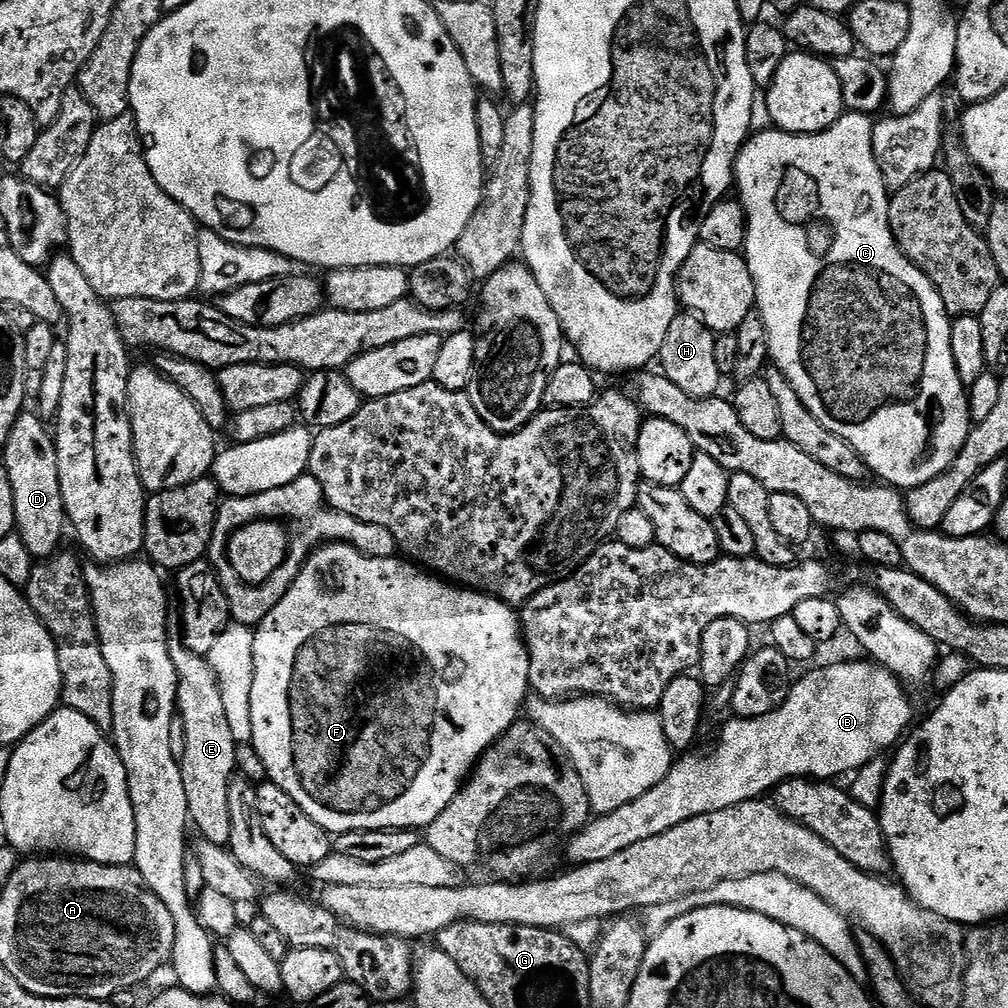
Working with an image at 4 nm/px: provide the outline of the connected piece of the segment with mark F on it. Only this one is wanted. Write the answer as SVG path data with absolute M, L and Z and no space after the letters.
M325 543L313 551L300 567L290 590L255 629L254 682L250 693L251 746L265 762L268 780L282 786L282 790L286 790L286 794L290 794L290 798L294 798L294 802L329 834L383 828L427 829L434 818L450 806L485 750L517 723L519 716L516 715L519 712L521 715L530 695L528 648L513 605L415 570L420 571L400 558L383 560L362 554L350 544Z

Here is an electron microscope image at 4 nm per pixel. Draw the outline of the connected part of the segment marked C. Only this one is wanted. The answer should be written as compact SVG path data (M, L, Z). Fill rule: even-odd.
M845 111L825 132L815 132L812 136L794 136L790 132L769 130L749 135L740 153L736 156L734 169L734 188L738 193L740 205L748 216L748 233L744 239L742 255L748 261L748 269L754 278L756 291L755 311L759 312L768 335L768 354L775 371L788 379L790 386L802 398L806 410L826 426L838 438L850 442L854 450L864 460L869 473L877 472L885 485L897 490L917 488L930 478L950 467L954 458L964 449L964 443L973 427L968 414L968 394L966 385L958 378L954 366L954 354L950 354L950 326L953 317L949 316L938 290L930 282L928 275L896 244L888 221L888 202L890 191L883 178L874 156L872 145L873 117L857 112Z

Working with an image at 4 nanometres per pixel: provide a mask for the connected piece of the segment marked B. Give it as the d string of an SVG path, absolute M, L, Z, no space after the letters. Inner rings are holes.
M867 662L868 664L828 664L825 668L816 668L813 672L808 672L804 677L797 679L793 683L790 694L786 698L786 702L778 710L774 710L770 714L766 714L762 718L754 718L753 720L741 720L732 718L732 721L725 726L720 732L720 741L713 746L712 752L708 752L705 756L688 756L692 754L684 754L684 756L673 763L672 768L666 774L666 778L662 778L662 782L658 782L658 786L654 786L654 790L650 790L646 794L642 794L642 798L634 798L634 802L626 802L626 806L622 806L618 810L614 810L605 816L597 815L595 818L589 819L581 832L576 833L571 837L566 844L568 848L568 864L579 866L589 864L590 862L602 862L602 858L614 858L614 854L618 854L618 850L626 850L626 846L634 846L634 842L646 842L646 838L654 838L658 834L666 834L666 830L674 830L674 826L682 826L682 822L686 822L695 816L702 814L710 814L718 810L726 810L730 806L738 806L747 800L759 800L765 794L771 793L775 788L783 782L783 780L794 780L797 778L811 778L821 782L832 782L837 778L835 776L847 777L862 766L866 766L866 762L877 759L884 751L895 749L897 745L903 741L906 733L913 727L914 719L912 720L912 704L908 701L908 696L905 685L893 674L889 668L882 668L875 662Z

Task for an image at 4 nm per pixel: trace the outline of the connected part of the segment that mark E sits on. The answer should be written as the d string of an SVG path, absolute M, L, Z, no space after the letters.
M183 639L168 641L168 653L176 667L176 707L184 733L184 752L179 756L182 786L186 786L189 821L203 839L227 846L230 842L230 782L237 775L237 742L230 734L218 678L205 657L191 652Z

